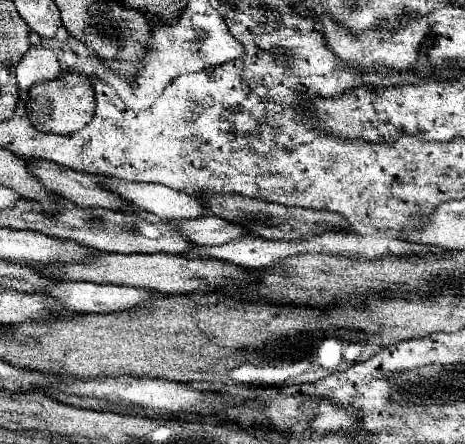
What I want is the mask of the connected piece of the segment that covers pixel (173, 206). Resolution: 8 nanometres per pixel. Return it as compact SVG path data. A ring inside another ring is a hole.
M100 177L106 189L112 189L122 199L130 201L142 211L150 211L164 221L176 219L198 219L206 215L202 201L196 195L188 195L184 191L170 189L158 183L130 183L130 181L114 181Z

